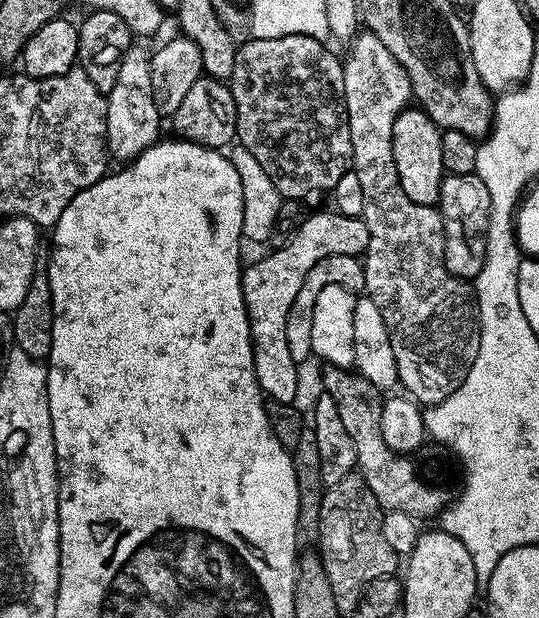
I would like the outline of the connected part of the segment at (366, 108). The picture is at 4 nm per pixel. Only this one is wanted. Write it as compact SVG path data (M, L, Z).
M360 30L349 48L351 48L351 52L348 53L347 59L345 55L342 60L343 76L345 77L345 109L349 113L349 137L353 141L351 161L353 169L357 173L357 181L361 181L361 193L365 193L365 209L361 217L369 229L369 245L365 252L365 258L362 260L363 272L365 273L365 295L366 298L373 301L373 305L377 305L377 309L381 309L381 317L385 317L385 325L389 329L389 341L393 341L393 357L397 361L397 373L399 374L399 383L402 390L420 405L434 405L445 401L469 377L469 369L475 362L479 352L477 300L472 284L466 279L459 279L453 273L449 273L449 269L445 265L443 218L440 217L438 210L435 207L417 205L417 201L409 201L409 197L405 197L405 189L401 189L399 184L397 165L393 161L393 121L397 121L399 114L407 110L413 99L411 82L405 73L405 69L397 61L397 57L393 57L393 53L389 53L389 49L385 49L381 37L377 37L372 31Z

